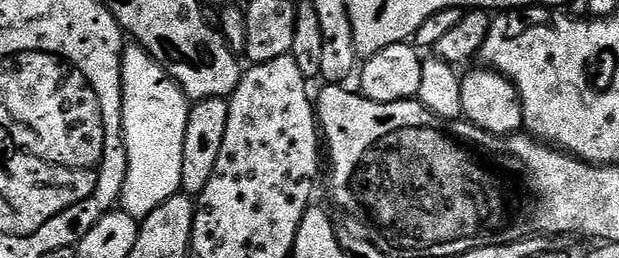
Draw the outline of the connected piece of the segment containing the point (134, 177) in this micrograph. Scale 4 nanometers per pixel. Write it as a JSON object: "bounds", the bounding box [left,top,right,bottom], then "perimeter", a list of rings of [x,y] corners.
{"bounds":[118,45,190,220],"perimeter":[[[125,45],[122,56],[122,124],[128,167],[118,206],[131,218],[143,220],[154,212],[154,208],[181,193],[182,148],[186,144],[189,109],[190,99],[177,82],[140,45]]]}

